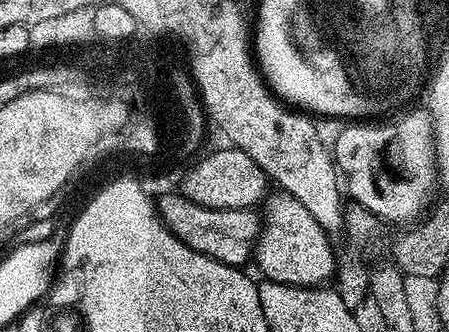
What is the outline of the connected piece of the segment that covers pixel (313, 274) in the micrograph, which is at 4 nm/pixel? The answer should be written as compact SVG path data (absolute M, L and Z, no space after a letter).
M271 193L266 196L261 209L259 240L255 242L253 263L259 266L264 280L306 289L336 274L337 251L327 240L330 239L329 233L317 225L313 213L309 213L301 201L286 193Z

